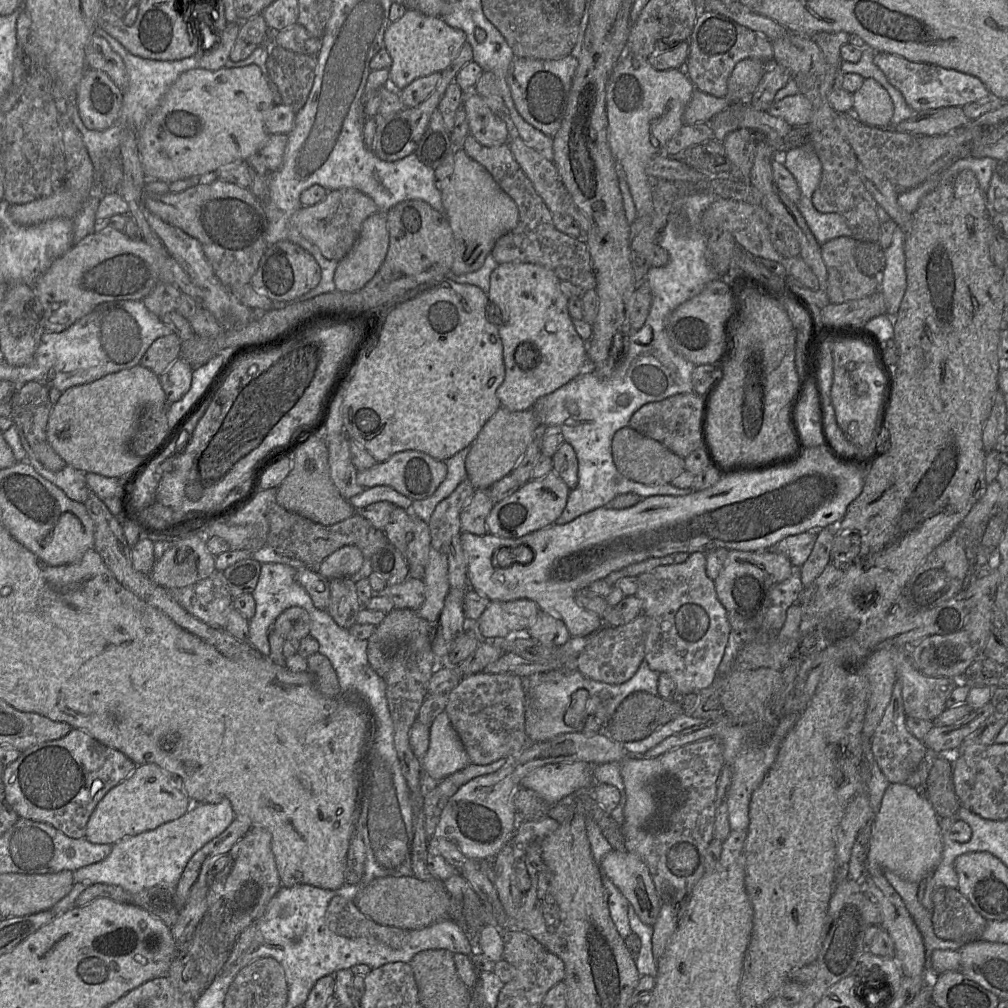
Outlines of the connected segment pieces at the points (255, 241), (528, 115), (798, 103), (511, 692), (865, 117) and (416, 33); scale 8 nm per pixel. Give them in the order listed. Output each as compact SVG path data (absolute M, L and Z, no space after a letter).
M216 179L208 184L198 184L182 192L168 191L163 194L144 193L144 206L161 220L180 228L197 239L215 275L227 287L242 286L250 283L268 244L265 234L268 220L263 203L250 191L236 184Z
M569 54L551 60L517 57L509 67L507 82L518 113L547 136L554 138L561 127L577 66L578 58Z
M798 92L773 101L767 112L782 118L791 126L808 126L812 115L812 105L802 93Z
M476 673L463 677L460 683L448 693L445 713L451 725L464 745L470 762L476 765L487 765L498 760L515 760L529 745L525 731L526 693L523 679L513 674Z
M864 78L861 87L853 93L853 113L863 123L874 127L890 127L894 105L887 90L875 79Z
M408 9L399 20L389 25L384 34L384 47L392 58L389 84L402 91L417 78L442 73L457 57L466 40L464 31L449 26L442 17Z

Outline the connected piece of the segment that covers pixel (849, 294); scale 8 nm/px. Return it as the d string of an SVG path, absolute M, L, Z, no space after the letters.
M842 236L821 245L827 269L826 292L831 303L861 299L879 291L875 277L863 274L856 264L856 242L851 236Z

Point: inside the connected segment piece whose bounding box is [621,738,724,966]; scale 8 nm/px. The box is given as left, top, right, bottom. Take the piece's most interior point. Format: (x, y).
(674, 846)

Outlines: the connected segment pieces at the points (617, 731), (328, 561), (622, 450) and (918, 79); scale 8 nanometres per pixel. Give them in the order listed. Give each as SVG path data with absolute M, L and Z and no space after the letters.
M635 692L617 707L607 727L607 734L620 744L638 741L678 715L686 715L678 700Z
M348 545L330 554L316 570L328 580L351 577L360 570L364 559L358 547Z
M632 427L617 430L612 439L612 452L618 470L628 479L648 485L672 482L685 469L685 458L675 454L659 441L652 439Z
M876 52L874 62L915 111L948 106L964 107L971 102L982 100L990 94L981 79L955 69L926 62L915 62L886 52Z

